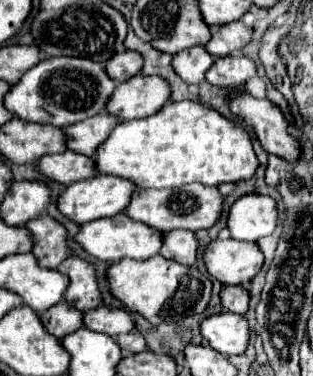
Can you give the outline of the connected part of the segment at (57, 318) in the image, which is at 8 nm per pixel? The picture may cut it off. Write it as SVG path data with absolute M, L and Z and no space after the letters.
M61 300L59 304L51 306L49 310L45 310L41 314L41 324L45 326L45 330L51 336L61 340L63 336L67 336L83 326L83 314L79 310L75 310L71 304L67 304L65 300Z

